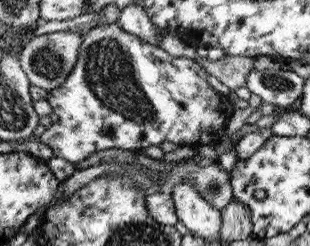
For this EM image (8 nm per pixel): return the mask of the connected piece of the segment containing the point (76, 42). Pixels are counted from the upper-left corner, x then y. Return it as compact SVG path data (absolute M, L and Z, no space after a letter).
M57 31L35 36L20 51L20 65L23 67L28 82L45 91L51 91L65 83L69 73L75 66L82 45L82 35L79 32Z

